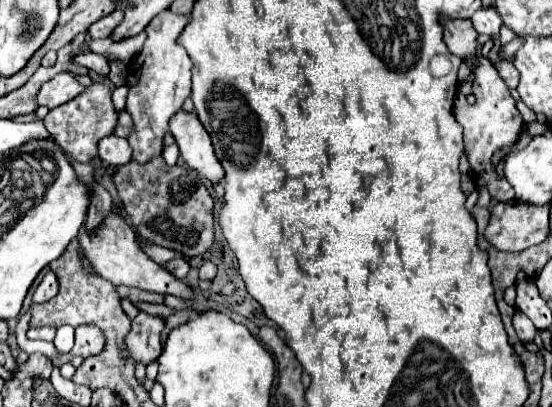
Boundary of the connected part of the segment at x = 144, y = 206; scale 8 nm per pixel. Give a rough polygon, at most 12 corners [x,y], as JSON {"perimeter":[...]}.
{"perimeter":[[163,156],[117,168],[137,234],[185,254],[213,244],[201,176]]}

